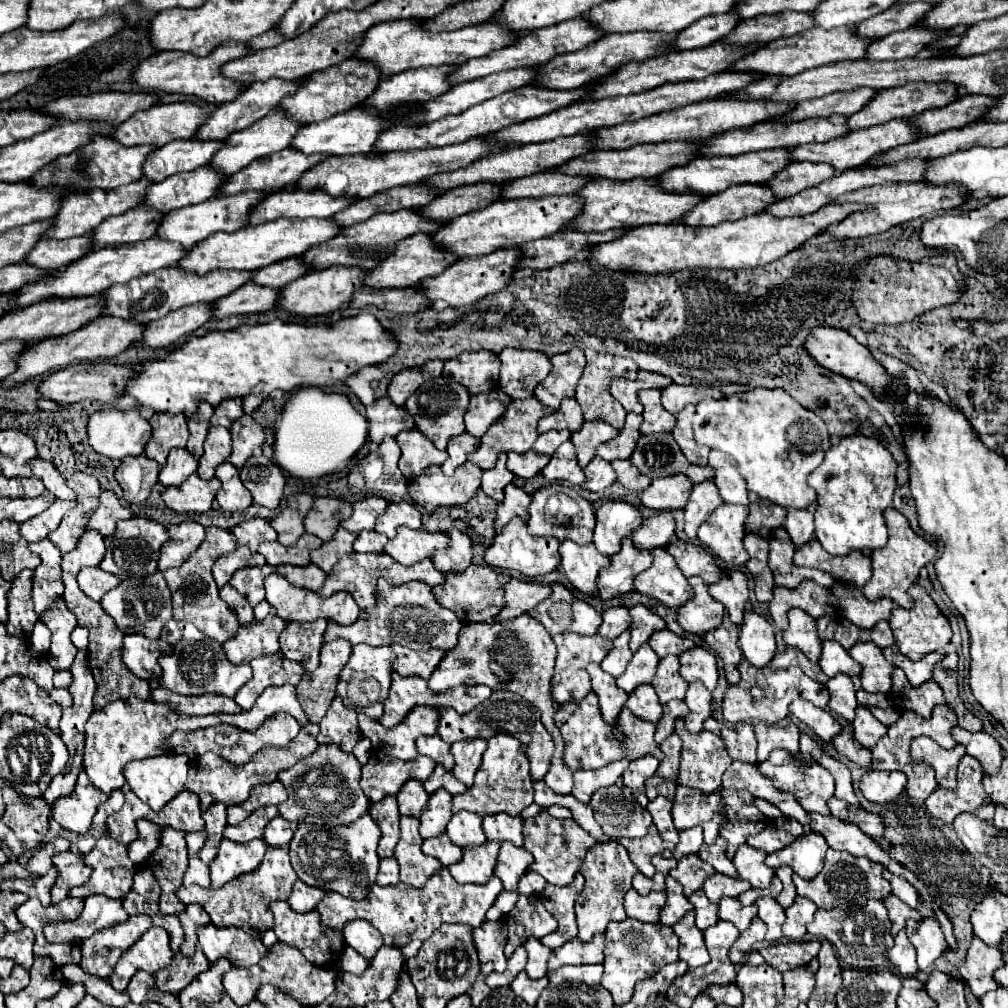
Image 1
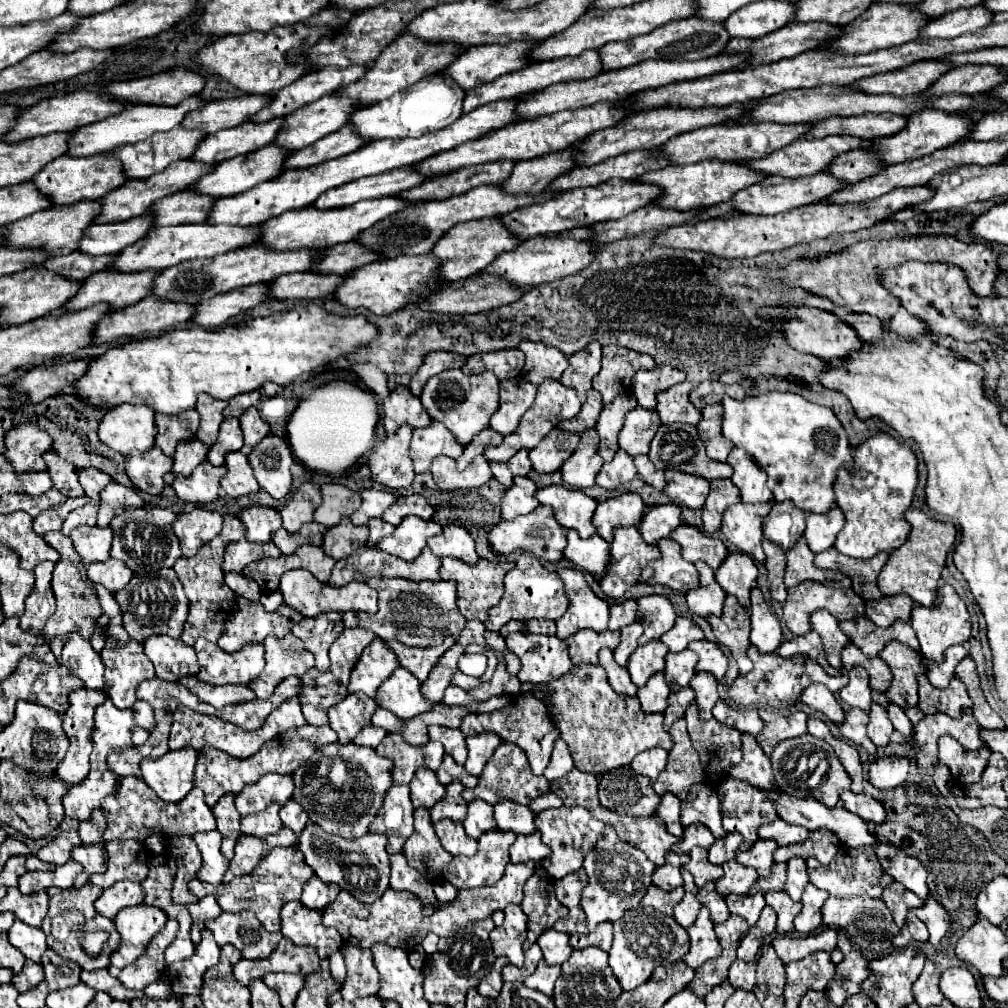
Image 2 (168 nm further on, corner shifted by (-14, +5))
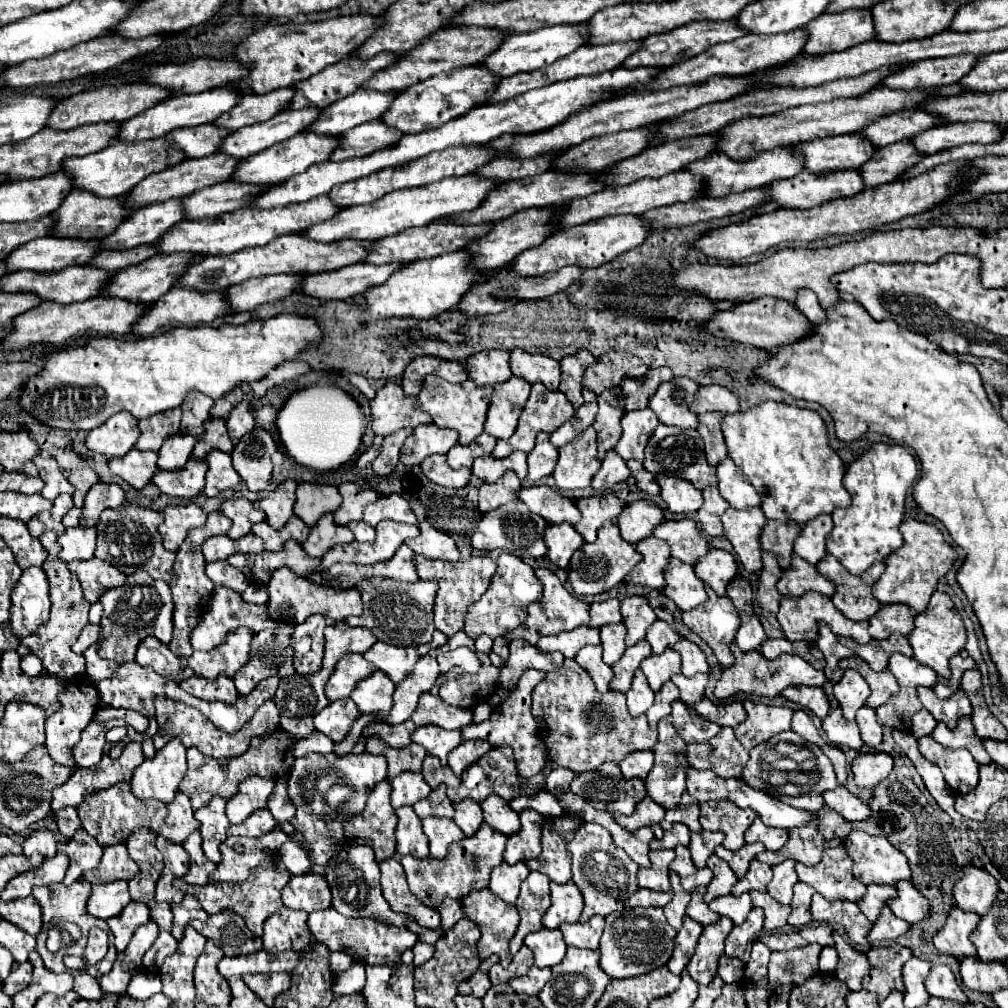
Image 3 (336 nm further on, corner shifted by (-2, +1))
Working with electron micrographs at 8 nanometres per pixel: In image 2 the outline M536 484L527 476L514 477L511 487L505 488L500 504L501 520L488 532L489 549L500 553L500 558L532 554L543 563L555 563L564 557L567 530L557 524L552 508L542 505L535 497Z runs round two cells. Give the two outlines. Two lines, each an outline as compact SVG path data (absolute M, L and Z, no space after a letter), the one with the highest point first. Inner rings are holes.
M527 476L514 477L511 487L505 488L500 504L501 519L511 520L527 515L541 503L535 497L536 484Z
M538 505L527 515L505 520L501 519L497 525L488 532L489 549L494 549L500 553L500 558L510 558L519 554L532 554L543 563L555 563L564 557L564 549L567 544L567 530L562 525L557 524L553 516L552 508L547 505Z

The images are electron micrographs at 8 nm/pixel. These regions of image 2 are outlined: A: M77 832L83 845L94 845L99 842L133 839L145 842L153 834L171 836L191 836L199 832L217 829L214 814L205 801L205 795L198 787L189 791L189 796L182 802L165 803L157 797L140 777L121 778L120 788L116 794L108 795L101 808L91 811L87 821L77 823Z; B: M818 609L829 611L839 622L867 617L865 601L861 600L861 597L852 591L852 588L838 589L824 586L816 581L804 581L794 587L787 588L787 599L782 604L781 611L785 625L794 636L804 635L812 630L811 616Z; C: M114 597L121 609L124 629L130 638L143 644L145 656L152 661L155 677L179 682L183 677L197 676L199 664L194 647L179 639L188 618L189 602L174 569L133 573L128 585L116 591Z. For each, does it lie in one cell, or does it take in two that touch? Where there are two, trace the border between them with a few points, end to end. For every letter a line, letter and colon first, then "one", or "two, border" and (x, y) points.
A: two, border (102, 807), (106, 817), (106, 826), (102, 833), (103, 841)
B: one
C: two, border (178, 638), (167, 634), (151, 634), (143, 643)

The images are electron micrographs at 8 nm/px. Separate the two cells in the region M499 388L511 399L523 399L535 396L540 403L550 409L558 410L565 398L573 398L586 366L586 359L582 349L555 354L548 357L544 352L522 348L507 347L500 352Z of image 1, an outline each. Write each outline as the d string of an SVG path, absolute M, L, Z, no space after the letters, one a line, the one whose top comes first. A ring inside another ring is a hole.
M507 347L500 352L498 358L501 362L498 386L511 399L523 399L533 396L535 388L546 379L552 368L548 355L537 350Z
M582 349L555 354L549 357L552 368L546 379L535 388L534 396L550 409L558 410L565 398L573 398L586 366Z

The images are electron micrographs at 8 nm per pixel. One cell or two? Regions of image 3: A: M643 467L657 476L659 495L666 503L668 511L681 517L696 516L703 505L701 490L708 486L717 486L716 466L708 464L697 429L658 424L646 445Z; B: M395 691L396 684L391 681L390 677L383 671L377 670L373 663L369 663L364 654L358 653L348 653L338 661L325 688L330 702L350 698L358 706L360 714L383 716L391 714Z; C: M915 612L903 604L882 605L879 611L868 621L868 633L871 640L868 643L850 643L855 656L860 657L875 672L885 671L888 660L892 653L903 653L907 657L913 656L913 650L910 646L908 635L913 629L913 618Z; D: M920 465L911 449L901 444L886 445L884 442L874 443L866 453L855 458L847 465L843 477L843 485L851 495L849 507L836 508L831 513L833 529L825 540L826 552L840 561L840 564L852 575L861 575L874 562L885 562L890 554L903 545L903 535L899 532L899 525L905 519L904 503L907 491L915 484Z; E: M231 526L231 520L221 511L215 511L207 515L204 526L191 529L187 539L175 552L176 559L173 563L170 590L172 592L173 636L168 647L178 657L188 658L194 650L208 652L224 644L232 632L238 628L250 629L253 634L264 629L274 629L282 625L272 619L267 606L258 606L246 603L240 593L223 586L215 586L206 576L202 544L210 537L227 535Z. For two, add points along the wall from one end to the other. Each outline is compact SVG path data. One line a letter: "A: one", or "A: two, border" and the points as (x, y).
A: two, border (657, 476), (659, 474), (679, 476), (688, 480), (700, 490)
B: two, border (377, 671), (360, 680), (351, 691), (350, 697)
C: two, border (906, 636), (893, 632), (883, 638), (871, 638)
D: one
E: two, border (215, 586), (209, 597), (205, 613), (191, 631), (190, 644), (194, 649)

